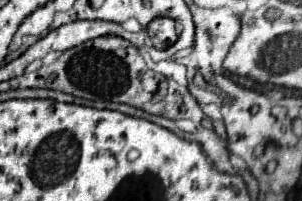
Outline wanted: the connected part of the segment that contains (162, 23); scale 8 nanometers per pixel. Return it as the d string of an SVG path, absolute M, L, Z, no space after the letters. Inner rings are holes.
M155 18L155 20L151 20L151 24L147 26L147 34L149 34L153 46L159 48L159 50L173 46L173 42L177 42L177 38L179 38L175 22L171 18Z

